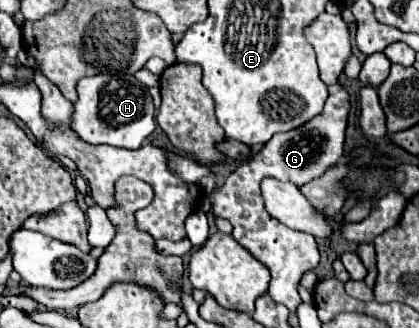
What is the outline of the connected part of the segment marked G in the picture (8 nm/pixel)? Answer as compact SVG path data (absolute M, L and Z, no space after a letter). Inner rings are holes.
M339 83L329 86L328 92L329 96L321 114L313 116L295 130L275 134L267 144L261 146L257 154L253 154L245 164L241 164L221 188L215 188L211 192L213 216L229 220L233 224L233 238L271 270L271 284L267 294L273 296L275 302L285 304L291 312L297 310L297 284L307 270L313 270L317 266L319 250L311 234L289 230L265 210L265 202L261 196L261 180L277 178L281 182L291 182L301 188L303 184L319 178L329 166L337 164L337 160L343 156L345 128L351 102L347 91Z

